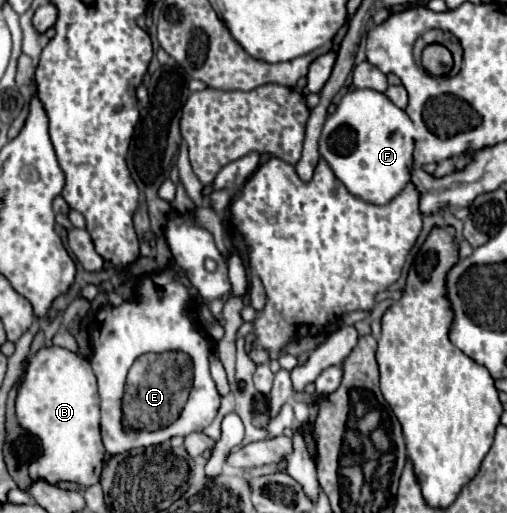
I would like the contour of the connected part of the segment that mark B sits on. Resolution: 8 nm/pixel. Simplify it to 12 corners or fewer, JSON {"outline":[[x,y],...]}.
{"outline":[[82,356],[24,360],[18,424],[40,438],[30,478],[100,482],[100,398]]}

